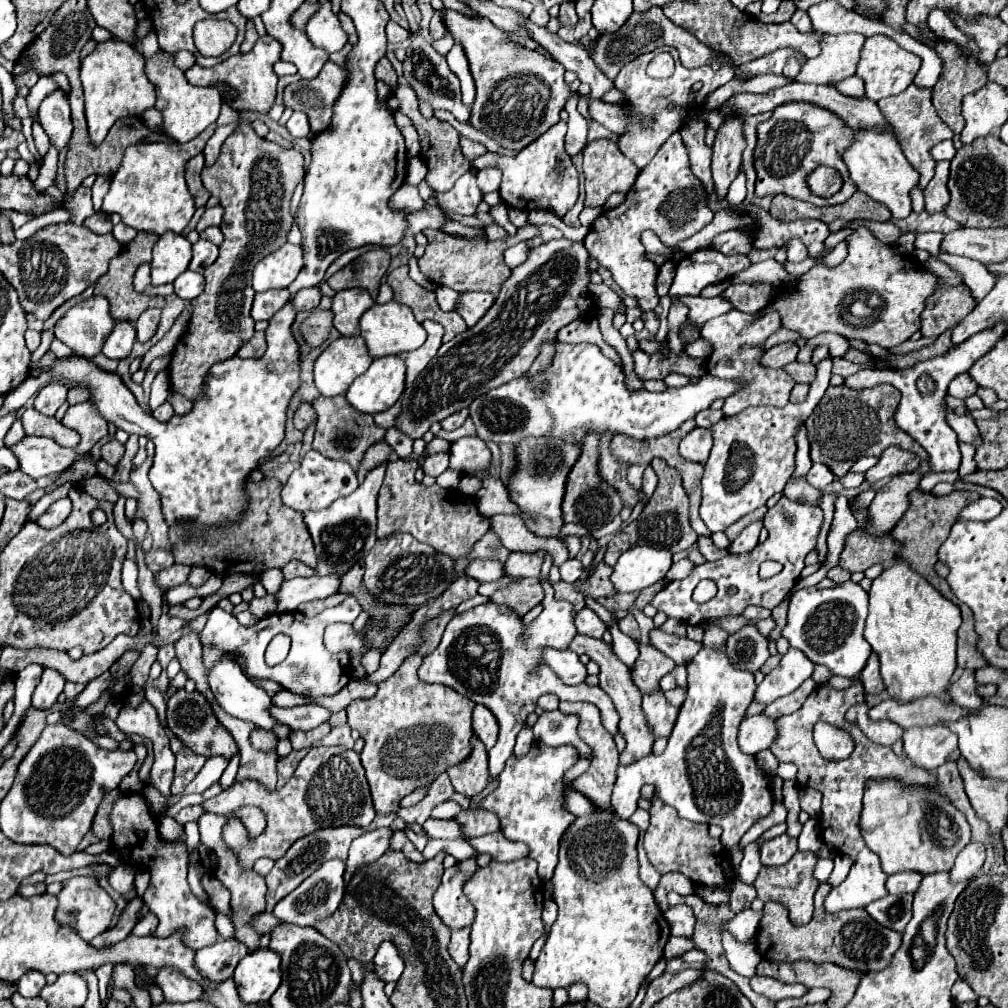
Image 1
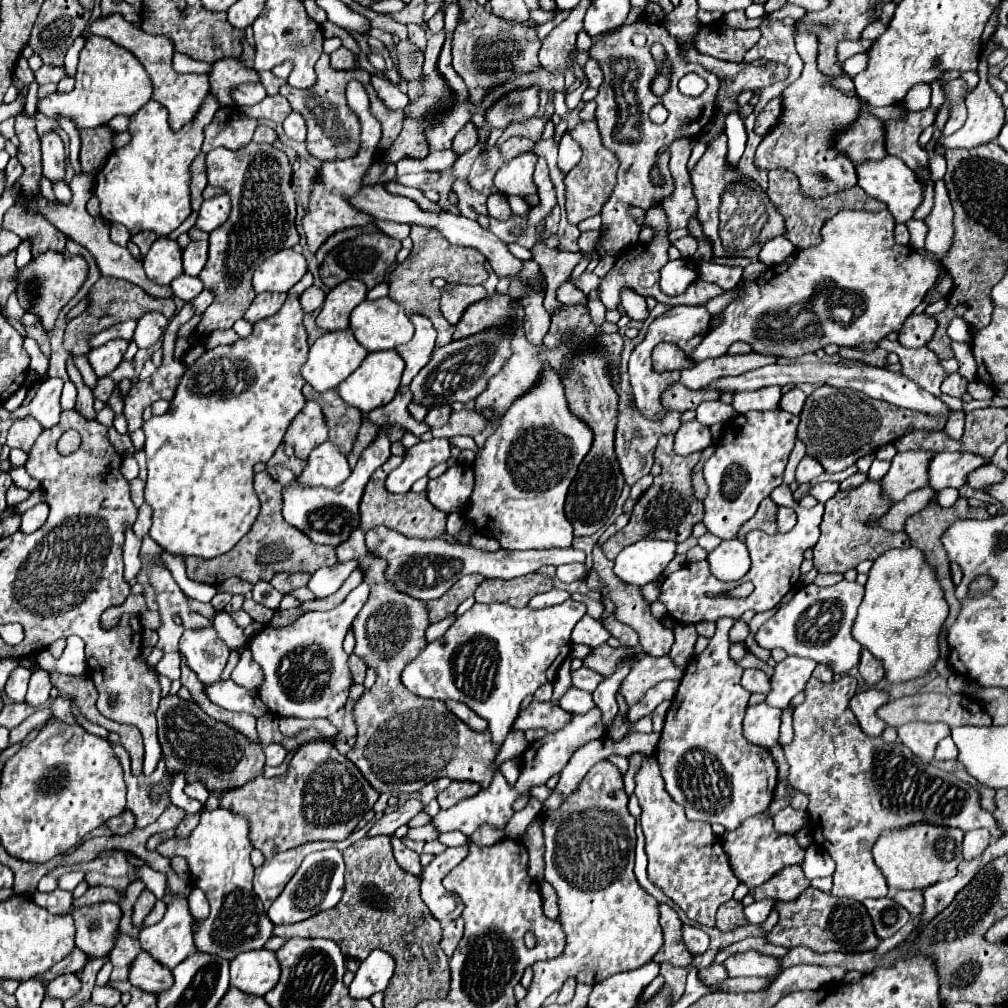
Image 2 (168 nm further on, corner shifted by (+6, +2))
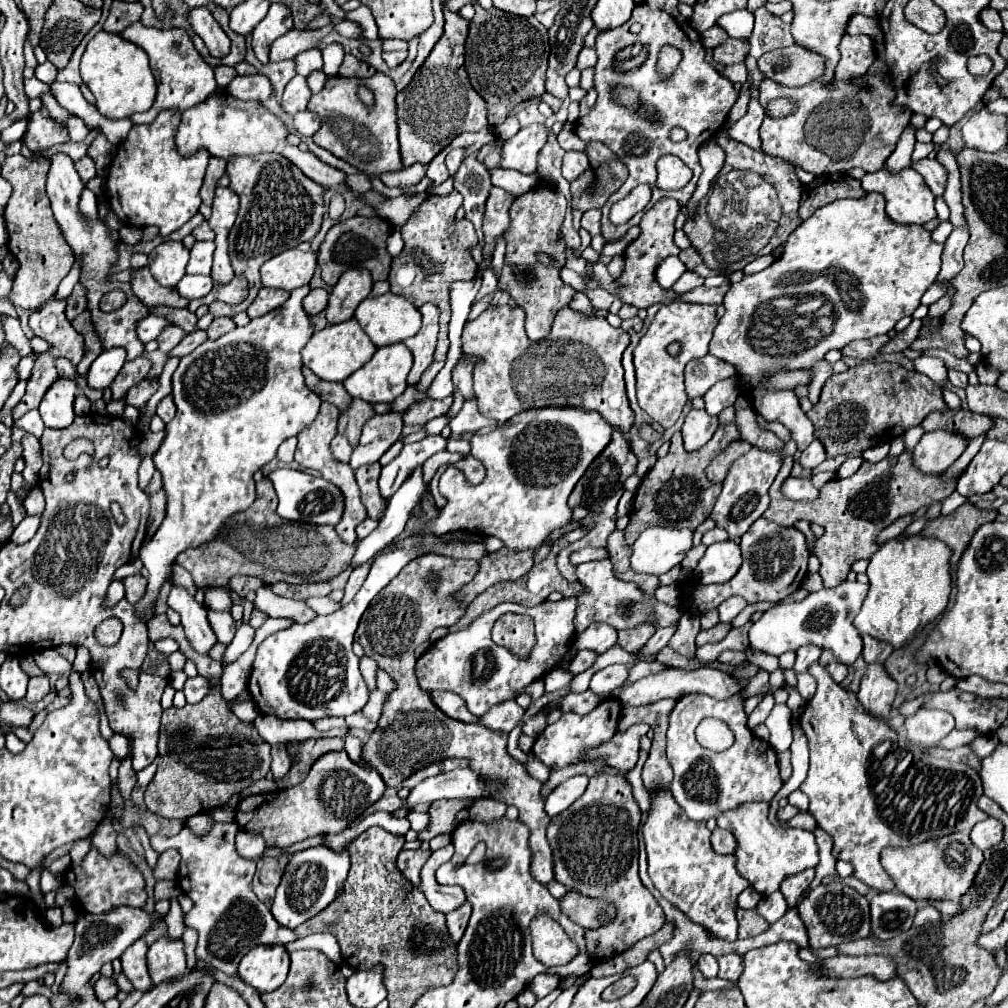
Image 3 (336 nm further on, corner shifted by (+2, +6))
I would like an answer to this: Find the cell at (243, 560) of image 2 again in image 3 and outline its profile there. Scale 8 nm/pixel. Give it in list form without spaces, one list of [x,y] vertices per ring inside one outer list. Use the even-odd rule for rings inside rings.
[[[264,477],[256,485],[256,501],[246,509],[230,517],[220,533],[206,545],[186,549],[176,563],[182,565],[198,587],[220,585],[226,587],[234,575],[250,575],[262,579],[262,583],[284,581],[288,585],[330,581],[350,567],[356,545],[344,543],[332,525],[306,525],[286,521],[276,513],[278,497],[274,487]],[[352,551],[352,557],[344,561]]]

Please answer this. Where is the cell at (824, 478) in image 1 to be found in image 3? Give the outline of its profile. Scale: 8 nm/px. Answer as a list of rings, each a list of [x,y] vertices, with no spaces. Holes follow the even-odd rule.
[[[814,439],[814,441],[802,451],[802,455],[800,455],[800,463],[802,463],[804,469],[814,469],[814,467],[820,465],[824,459],[826,459],[826,451],[824,451],[824,445],[822,445],[818,439]]]

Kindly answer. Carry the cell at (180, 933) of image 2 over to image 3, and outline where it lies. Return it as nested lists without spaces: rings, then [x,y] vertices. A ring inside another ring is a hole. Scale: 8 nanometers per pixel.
[[[162,937],[150,945],[146,959],[152,985],[170,983],[186,975],[186,955],[182,941],[170,941],[168,937]]]

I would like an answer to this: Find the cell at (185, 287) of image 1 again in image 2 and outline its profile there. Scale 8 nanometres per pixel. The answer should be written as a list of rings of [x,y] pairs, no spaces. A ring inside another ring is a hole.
[[[180,275],[176,277],[172,283],[172,293],[182,299],[182,301],[192,301],[200,291],[202,291],[202,283],[198,277],[190,277],[190,275]]]

